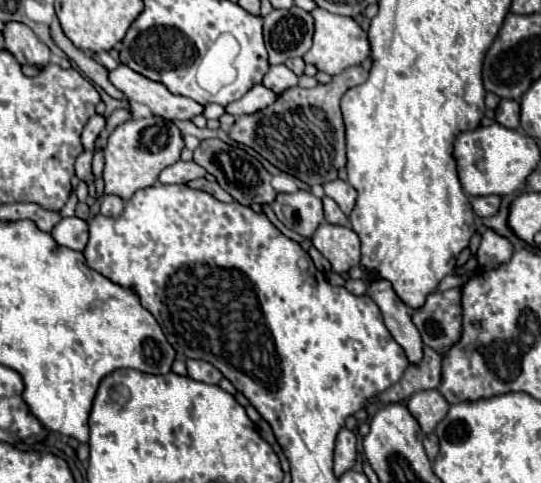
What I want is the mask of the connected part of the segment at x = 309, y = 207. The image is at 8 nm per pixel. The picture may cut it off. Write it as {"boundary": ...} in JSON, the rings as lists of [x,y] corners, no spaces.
{"boundary":[[[299,190],[295,194],[277,194],[273,200],[273,210],[285,228],[303,238],[311,238],[323,222],[323,204],[307,190]]]}

